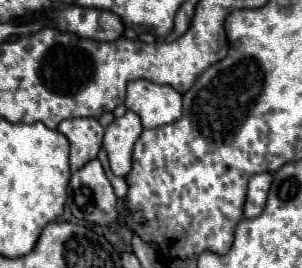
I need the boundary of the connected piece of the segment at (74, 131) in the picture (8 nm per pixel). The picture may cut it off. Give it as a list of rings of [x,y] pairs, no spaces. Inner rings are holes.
[[[70,118],[60,122],[58,132],[62,132],[70,142],[70,168],[72,172],[84,166],[88,160],[96,158],[104,128],[96,118]]]

